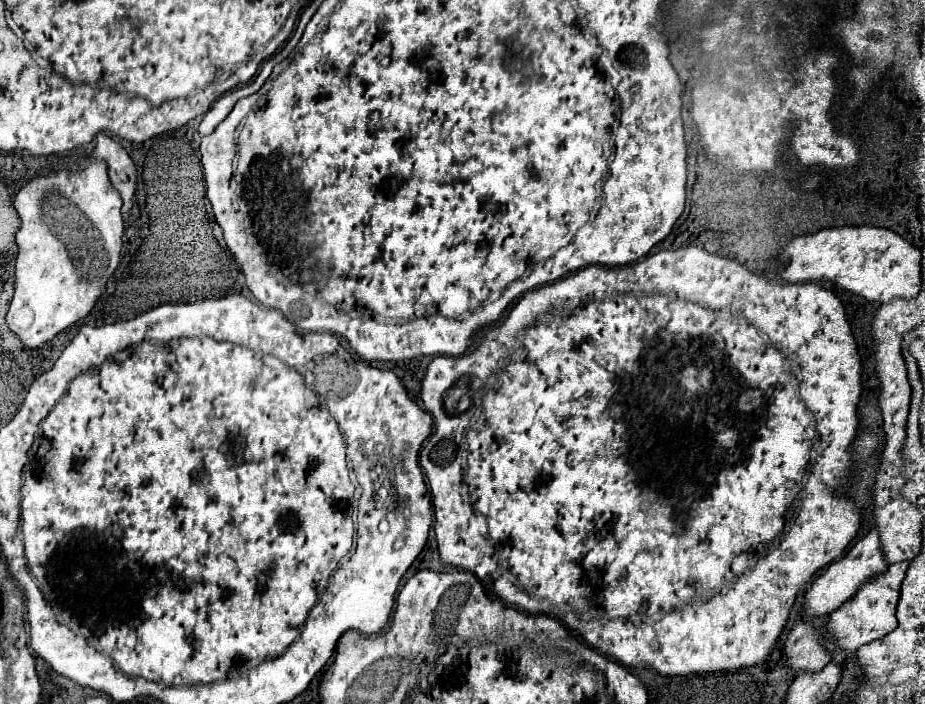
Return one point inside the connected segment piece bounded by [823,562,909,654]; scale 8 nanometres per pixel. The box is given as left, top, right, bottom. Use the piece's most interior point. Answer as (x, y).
(870, 614)

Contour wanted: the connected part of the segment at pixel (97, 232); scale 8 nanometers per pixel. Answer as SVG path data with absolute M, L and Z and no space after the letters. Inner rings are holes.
M73 158L65 168L35 176L29 180L13 200L17 214L21 216L21 228L17 232L19 254L15 260L15 294L7 312L7 328L19 336L19 340L35 350L45 342L53 340L61 330L87 318L95 302L103 296L107 280L119 268L119 252L123 246L123 218L121 218L121 196L113 188L107 176L107 164L99 158Z

